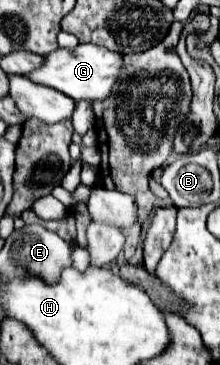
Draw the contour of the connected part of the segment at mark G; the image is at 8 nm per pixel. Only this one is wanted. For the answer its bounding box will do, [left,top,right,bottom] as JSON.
[27,44,123,102]

